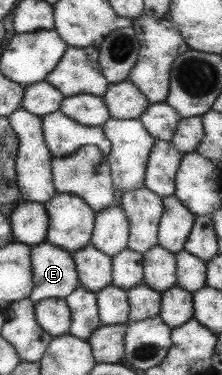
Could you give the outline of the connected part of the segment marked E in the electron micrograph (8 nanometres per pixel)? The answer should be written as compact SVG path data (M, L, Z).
M44 241L29 248L33 288L32 303L43 299L64 299L79 283L71 252Z

